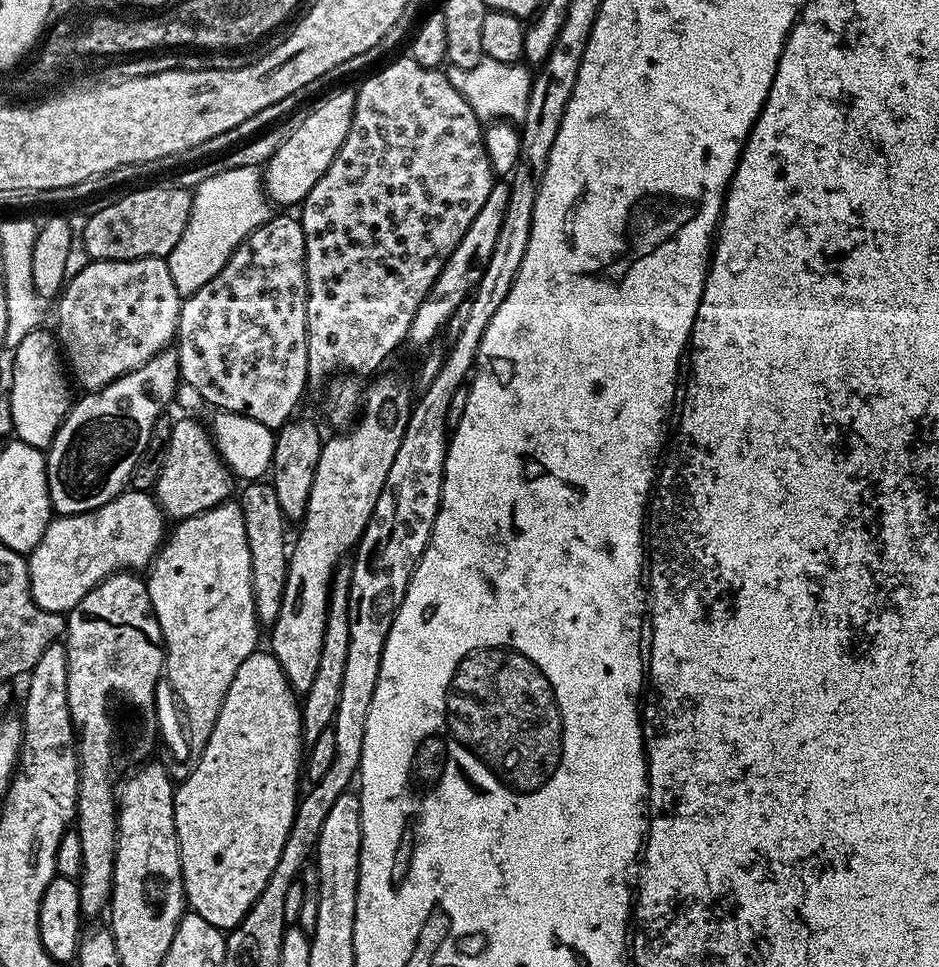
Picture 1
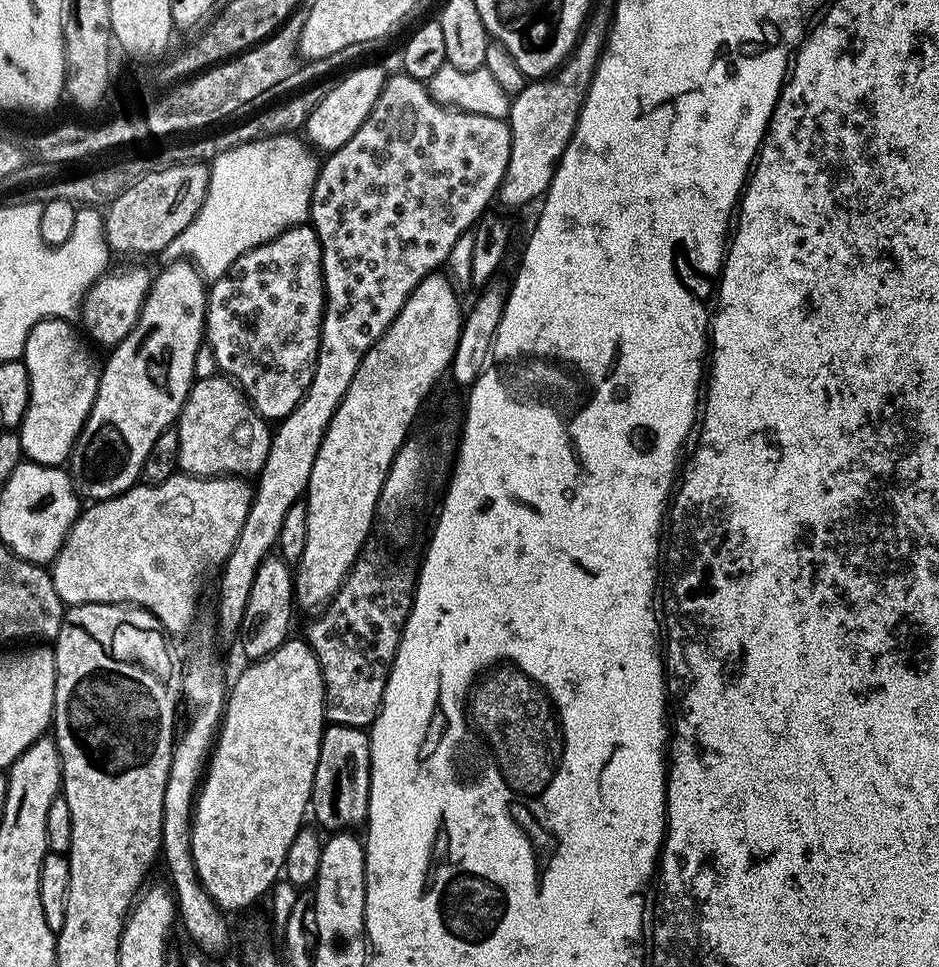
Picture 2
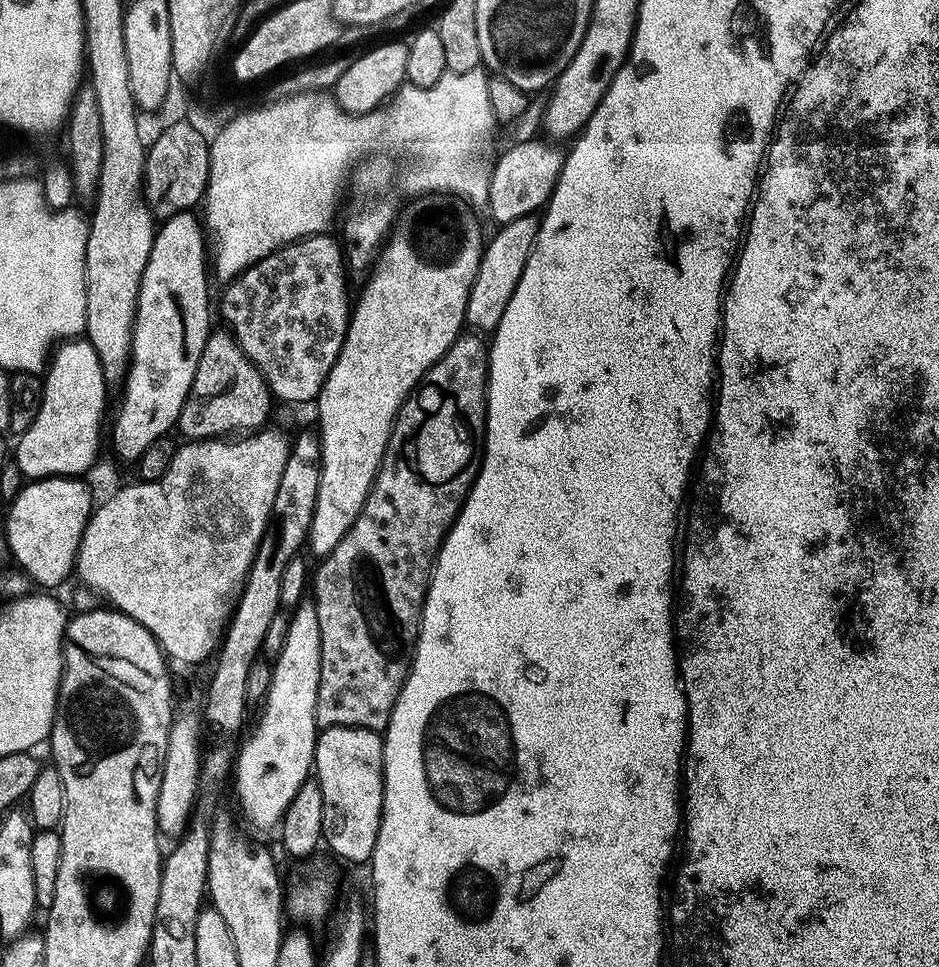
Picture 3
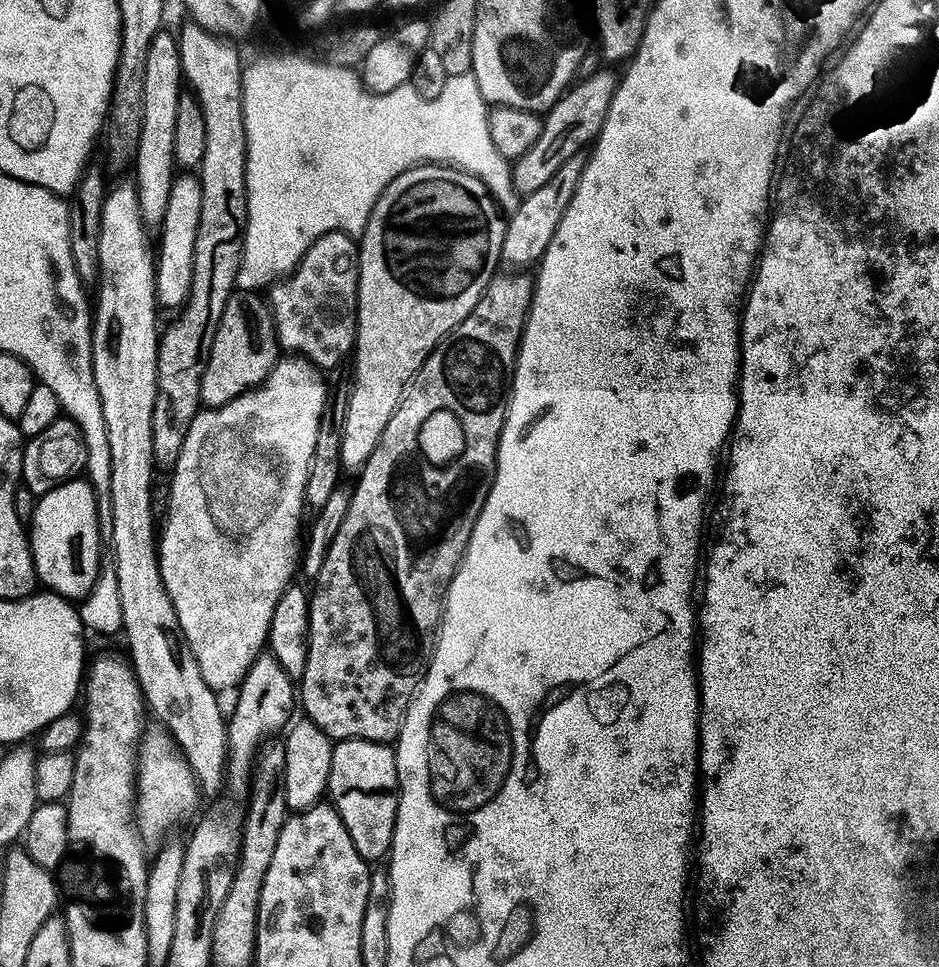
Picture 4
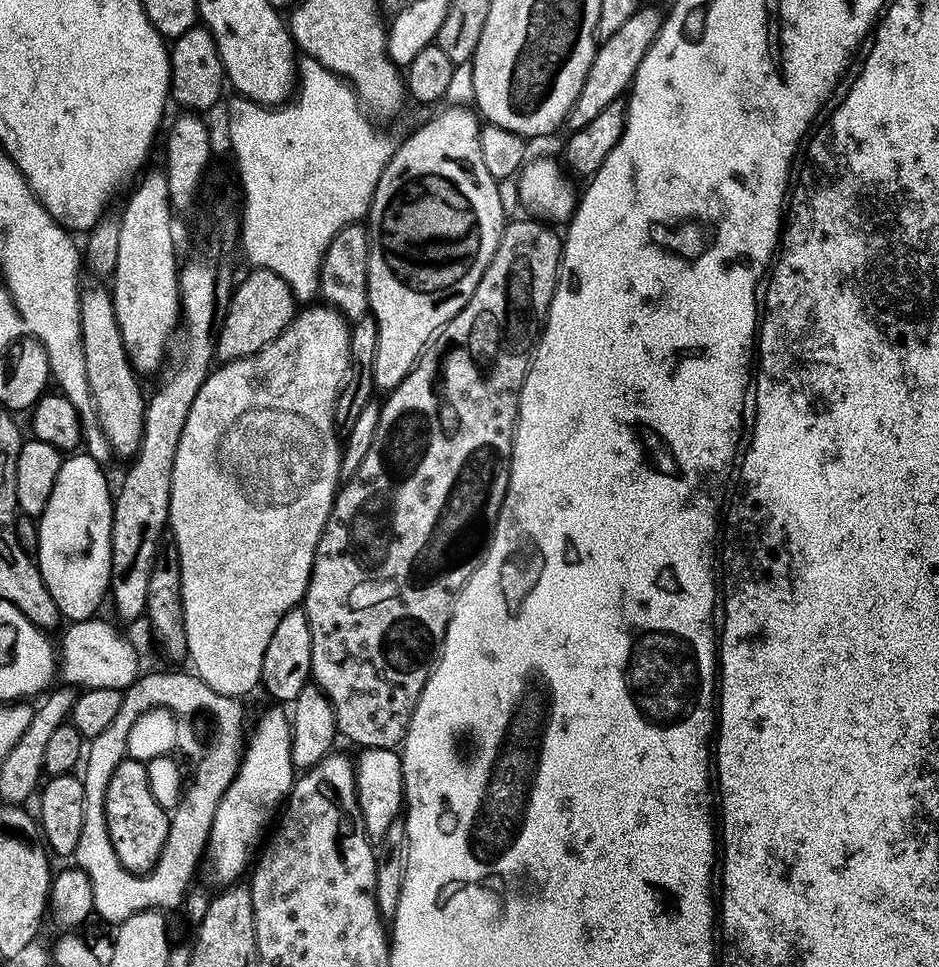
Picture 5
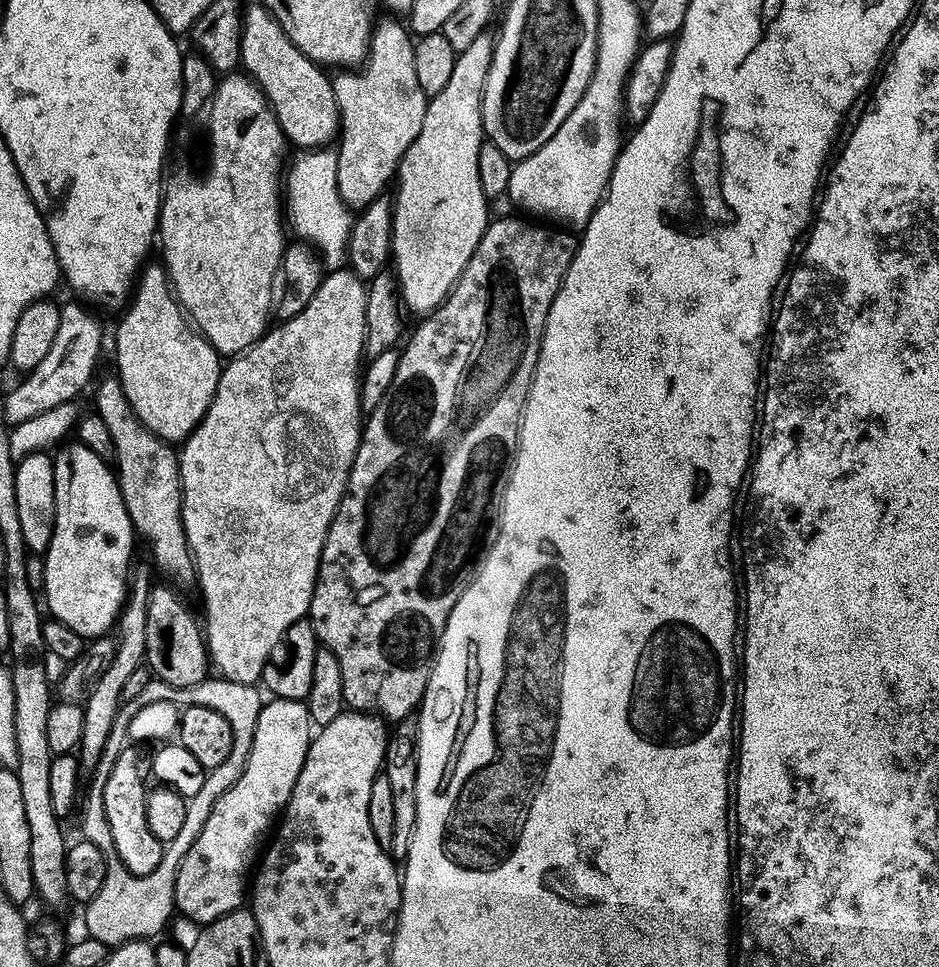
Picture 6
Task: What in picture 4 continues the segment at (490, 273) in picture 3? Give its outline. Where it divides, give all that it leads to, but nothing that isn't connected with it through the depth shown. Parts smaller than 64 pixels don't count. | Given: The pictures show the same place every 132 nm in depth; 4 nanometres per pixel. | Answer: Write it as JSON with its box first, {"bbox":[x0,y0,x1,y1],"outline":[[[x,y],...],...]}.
{"bbox":[500,154,585,270],"outline":[[[580,154],[562,162],[562,166],[554,170],[550,182],[538,186],[538,190],[527,193],[521,199],[517,210],[507,217],[500,250],[500,259],[505,265],[520,270],[527,267],[526,264],[535,265],[544,255],[544,251],[550,246],[550,238],[554,238],[554,230],[558,230],[558,222],[562,222],[562,214],[566,212],[570,198],[574,196],[574,190],[582,176],[584,162],[585,157]]]}

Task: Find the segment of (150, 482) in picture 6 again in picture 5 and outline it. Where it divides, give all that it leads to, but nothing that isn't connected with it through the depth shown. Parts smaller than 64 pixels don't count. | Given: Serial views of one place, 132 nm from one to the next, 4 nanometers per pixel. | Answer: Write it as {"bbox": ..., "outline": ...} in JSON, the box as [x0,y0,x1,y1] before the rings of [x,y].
{"bbox":[79,283,147,460],"outline":[[[92,283],[96,284],[85,285],[81,289],[79,298],[80,336],[83,342],[86,378],[103,436],[105,436],[115,457],[119,458],[120,456],[128,460],[135,457],[137,450],[140,448],[142,434],[144,433],[145,410],[147,408],[146,398],[140,392],[135,369],[128,360],[128,355],[122,342],[121,331],[118,330],[111,291],[105,285],[104,287],[100,285],[103,283]]]}

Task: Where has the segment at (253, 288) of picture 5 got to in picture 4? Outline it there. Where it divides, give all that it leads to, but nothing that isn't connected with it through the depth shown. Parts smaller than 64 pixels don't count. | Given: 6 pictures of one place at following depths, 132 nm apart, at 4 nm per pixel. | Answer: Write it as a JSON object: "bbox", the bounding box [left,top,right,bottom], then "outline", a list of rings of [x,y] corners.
{"bbox":[201,291,277,408],"outline":[[[233,291],[226,302],[226,310],[222,310],[222,318],[214,334],[214,346],[210,346],[210,358],[202,374],[201,405],[220,408],[248,389],[257,388],[270,374],[277,359],[276,327],[267,299],[256,292]]]}

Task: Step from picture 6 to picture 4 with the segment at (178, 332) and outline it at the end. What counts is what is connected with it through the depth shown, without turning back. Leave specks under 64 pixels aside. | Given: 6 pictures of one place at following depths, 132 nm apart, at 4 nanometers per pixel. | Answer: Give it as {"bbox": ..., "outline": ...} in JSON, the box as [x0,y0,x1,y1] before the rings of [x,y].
{"bbox":[134,30,182,229],"outline":[[[167,30],[156,33],[146,50],[146,72],[142,74],[142,130],[134,157],[134,179],[140,213],[149,229],[159,229],[166,214],[166,198],[174,179],[172,168],[177,165],[174,154],[174,122],[178,122],[178,102],[182,95],[180,46],[175,35]]]}

